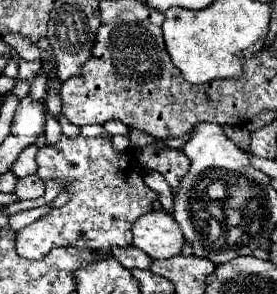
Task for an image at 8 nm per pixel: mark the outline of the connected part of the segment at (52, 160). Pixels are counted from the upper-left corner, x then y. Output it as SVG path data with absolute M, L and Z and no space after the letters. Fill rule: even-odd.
M62 135L54 145L42 145L36 161L36 177L44 183L60 183L62 189L70 193L70 201L16 233L16 251L24 259L42 259L54 247L92 251L126 247L132 243L132 225L142 215L150 213L152 203L158 201L158 193L144 183L144 167L138 161L136 151L116 151L110 137Z

